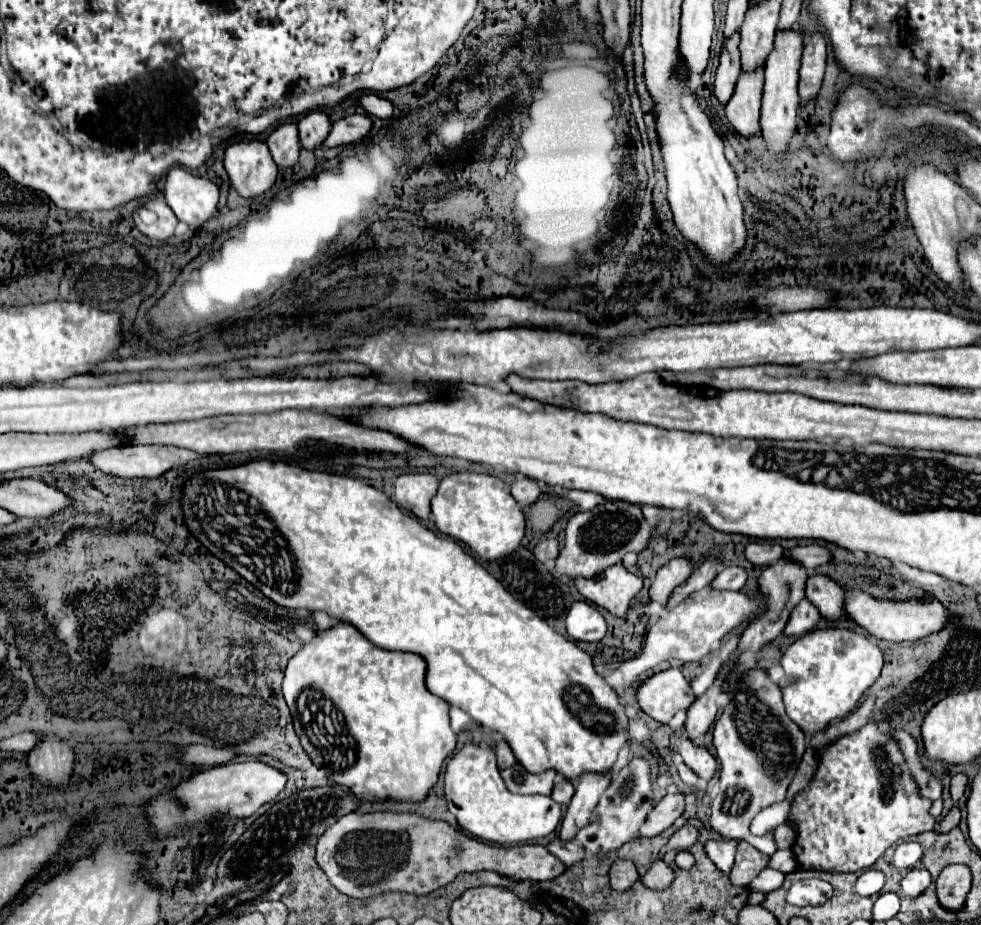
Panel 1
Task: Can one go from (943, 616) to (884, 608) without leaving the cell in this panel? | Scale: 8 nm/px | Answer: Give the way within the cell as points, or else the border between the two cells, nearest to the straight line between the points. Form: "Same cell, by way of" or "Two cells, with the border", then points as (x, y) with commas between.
Same cell, by way of (913, 619)

